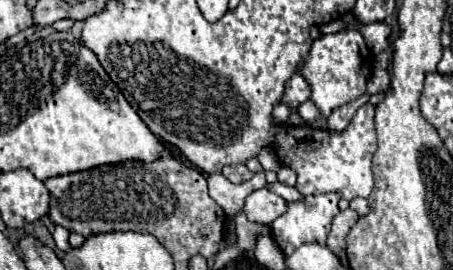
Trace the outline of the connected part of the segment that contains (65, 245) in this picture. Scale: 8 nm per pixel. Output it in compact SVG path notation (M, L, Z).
M60 225L55 226L55 230L52 234L53 239L55 241L57 248L59 248L64 252L70 251L72 249L68 241L69 235L70 235L70 232L64 227Z

